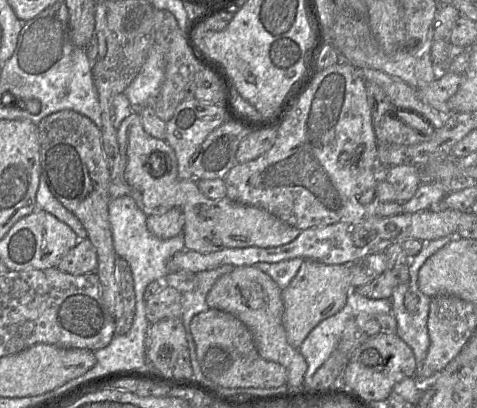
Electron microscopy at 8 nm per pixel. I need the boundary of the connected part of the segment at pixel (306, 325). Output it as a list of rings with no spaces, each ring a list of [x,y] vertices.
[[[304,259],[297,274],[282,290],[284,305],[282,321],[289,344],[299,349],[308,334],[323,320],[340,312],[351,292],[350,265],[328,265]]]

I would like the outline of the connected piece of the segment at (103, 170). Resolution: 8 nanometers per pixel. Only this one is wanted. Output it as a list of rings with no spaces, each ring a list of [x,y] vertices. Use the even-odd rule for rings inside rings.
[[[61,110],[43,118],[37,124],[40,147],[40,179],[44,179],[55,198],[81,222],[97,252],[95,270],[100,282],[102,300],[114,317],[120,319],[123,311],[119,277],[113,247],[112,231],[108,219],[111,199],[111,175],[102,145],[102,133],[88,117],[72,110]]]

